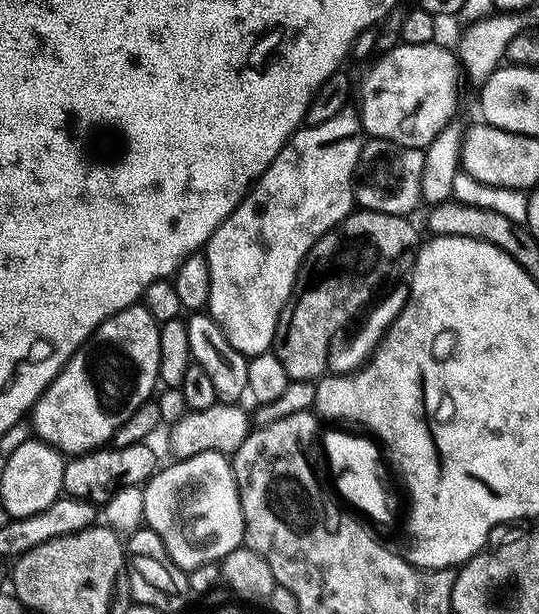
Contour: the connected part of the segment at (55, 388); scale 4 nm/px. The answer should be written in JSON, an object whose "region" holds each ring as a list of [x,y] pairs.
{"region":[[[141,303],[108,317],[92,337],[77,348],[77,354],[64,365],[34,403],[31,410],[33,429],[37,432],[34,434],[65,455],[89,453],[108,446],[118,427],[127,423],[127,419],[131,419],[131,415],[135,415],[135,411],[139,411],[139,407],[143,407],[143,403],[150,400],[158,388],[160,330],[161,326],[151,311],[147,311]]]}

